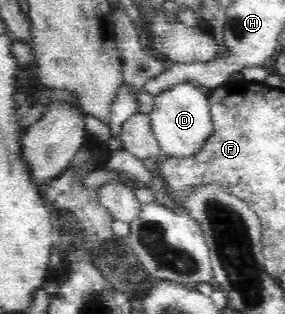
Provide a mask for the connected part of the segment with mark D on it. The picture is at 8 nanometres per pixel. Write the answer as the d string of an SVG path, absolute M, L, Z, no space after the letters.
M184 82L177 83L154 98L150 123L159 143L162 161L194 157L206 145L208 138L214 133L208 95L199 91L194 83Z

